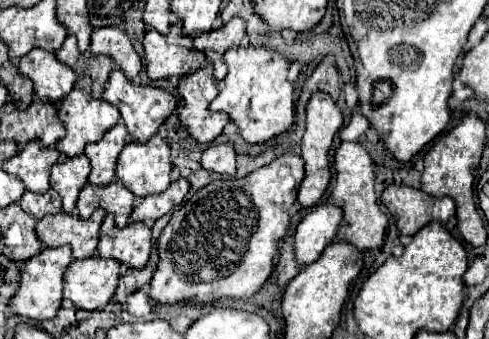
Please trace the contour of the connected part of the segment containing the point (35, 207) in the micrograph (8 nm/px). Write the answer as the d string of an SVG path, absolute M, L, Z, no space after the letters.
M52 188L46 194L26 192L18 204L22 206L22 210L26 210L28 214L34 214L38 220L46 214L54 214L62 210L62 198Z

